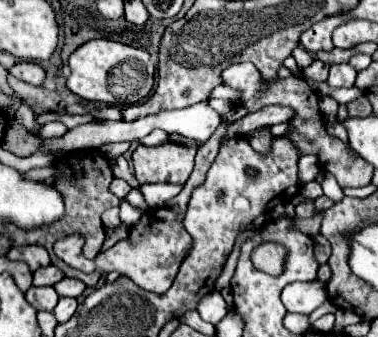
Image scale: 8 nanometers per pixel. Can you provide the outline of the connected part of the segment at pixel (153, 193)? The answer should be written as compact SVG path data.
M156 183L140 185L149 208L164 207L165 202L180 193L183 184Z

